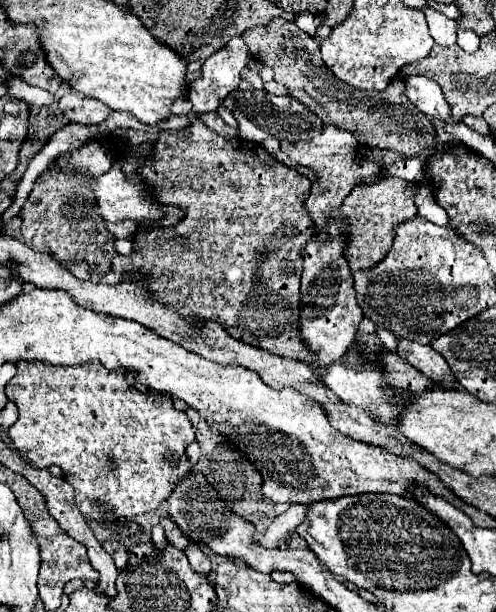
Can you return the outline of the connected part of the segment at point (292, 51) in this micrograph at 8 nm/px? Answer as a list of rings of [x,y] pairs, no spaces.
[[[273,18],[267,26],[255,26],[249,30],[249,34],[245,34],[243,40],[255,60],[273,68],[275,82],[283,84],[289,96],[301,100],[313,112],[321,114],[325,124],[333,124],[343,130],[355,130],[355,136],[359,134],[367,146],[395,150],[407,158],[415,158],[427,146],[431,146],[433,154],[437,154],[457,144],[437,142],[435,126],[409,102],[409,98],[405,98],[405,84],[401,78],[393,78],[383,92],[365,92],[343,84],[321,60],[319,42],[285,18]]]

